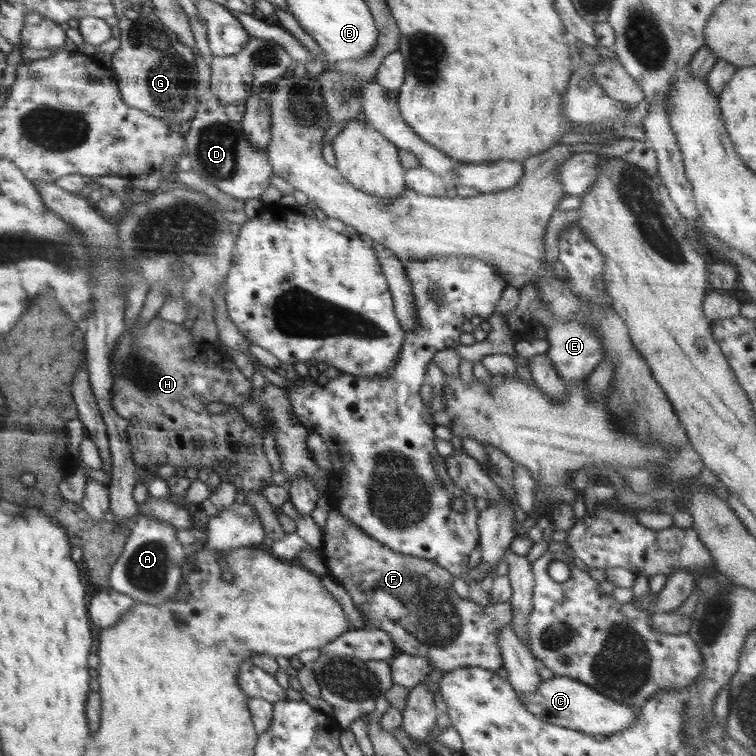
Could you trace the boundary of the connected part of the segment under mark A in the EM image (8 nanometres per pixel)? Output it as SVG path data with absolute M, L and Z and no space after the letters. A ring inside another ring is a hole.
M139 516L137 524L130 530L122 555L111 568L109 588L130 596L138 603L162 605L180 588L187 549L176 539L177 529L168 523L149 522L146 516Z

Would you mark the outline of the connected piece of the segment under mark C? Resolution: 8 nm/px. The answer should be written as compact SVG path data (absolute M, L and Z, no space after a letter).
M552 677L543 680L534 692L517 692L527 711L556 726L579 730L594 735L612 735L628 728L637 719L638 711L632 705L616 702L594 687L570 677Z

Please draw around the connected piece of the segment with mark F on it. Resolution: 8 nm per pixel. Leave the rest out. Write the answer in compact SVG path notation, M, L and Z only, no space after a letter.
M337 508L329 511L326 525L324 525L323 548L321 549L320 555L323 557L326 568L328 568L328 575L337 580L336 582L348 592L348 595L352 598L352 602L362 611L362 614L365 616L365 628L385 630L391 636L392 642L400 648L402 653L426 658L430 661L430 665L434 669L444 671L444 674L465 667L479 667L492 671L497 671L502 667L502 654L500 654L497 640L499 639L501 628L505 624L509 624L512 620L512 603L504 602L482 606L476 604L471 599L460 598L453 588L454 576L446 571L444 567L436 565L436 563L426 559L392 551L388 546L378 543L374 538L364 533L362 528L352 525L345 516L342 516L337 511Z

